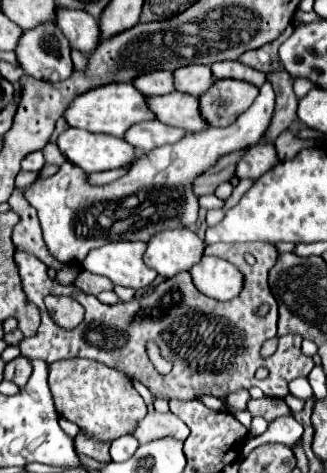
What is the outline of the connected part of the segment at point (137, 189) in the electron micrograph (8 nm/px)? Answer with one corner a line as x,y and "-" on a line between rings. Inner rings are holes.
266,81
260,87
260,95
256,97
256,101
250,105
248,111
244,111
236,119
236,123
232,123
230,127
224,127
224,129
210,127
206,131
188,133
188,135
184,135
184,139
180,139
180,143
172,143
172,145
152,149
150,153
144,153
138,161
134,161
130,171
114,183
92,185
88,181
88,175
80,167
66,161
54,177
48,177
48,179
38,177
30,185
22,187
20,191
26,197
26,201
38,211
38,221
40,221
44,243
46,243
50,255
60,263
78,265
78,261
82,263
90,249
102,247
104,243
112,243
112,241
144,241
146,243
154,233
160,233
164,229
190,227
192,223
196,223
196,219
198,219
198,197
192,193
192,181
200,173
210,169
220,155
258,143
264,137
268,123
272,121
272,113
274,113
274,89

